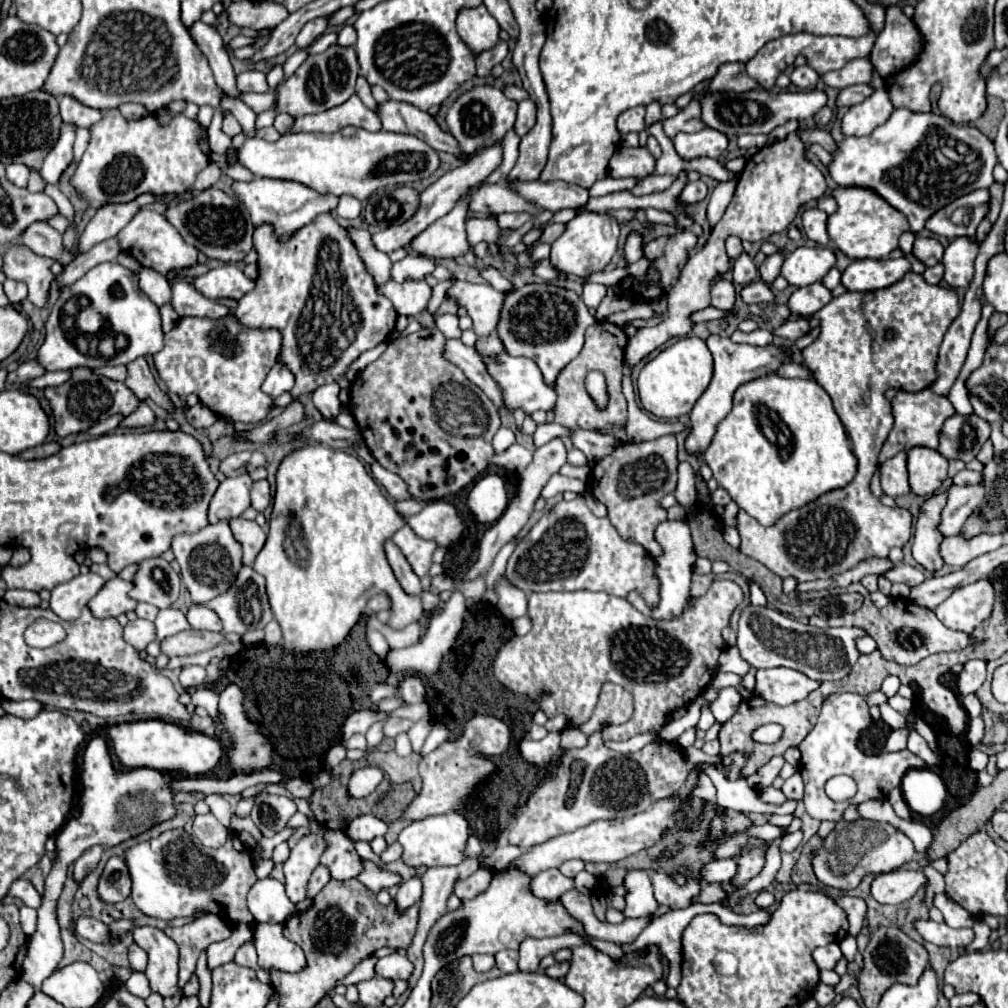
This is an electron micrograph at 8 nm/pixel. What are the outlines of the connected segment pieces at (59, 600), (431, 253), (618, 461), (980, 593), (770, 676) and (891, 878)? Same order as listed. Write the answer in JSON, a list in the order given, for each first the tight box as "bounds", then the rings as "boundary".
[{"bounds":[50,573,104,621],"boundary":[[[86,573],[70,579],[68,583],[62,583],[52,589],[50,597],[50,609],[64,621],[72,621],[80,615],[80,611],[86,607],[86,603],[104,587],[104,579],[96,573]]]},{"bounds":[410,217,472,259],"boundary":[[[462,217],[460,221],[440,219],[432,223],[410,245],[416,253],[424,257],[432,257],[432,259],[444,259],[444,257],[456,259],[456,257],[466,255],[472,249],[466,237],[466,227],[464,227]]]},{"bounds":[588,435,678,555],"boundary":[[[664,435],[644,443],[618,443],[610,455],[600,459],[588,477],[588,491],[606,505],[608,519],[618,533],[642,545],[650,555],[660,555],[660,545],[654,541],[656,523],[666,519],[666,509],[660,507],[660,499],[674,493],[678,481],[676,437]]]},{"bounds":[934,579,994,633],"boundary":[[[980,579],[956,589],[944,603],[934,609],[934,613],[946,627],[970,633],[992,615],[992,607],[994,585],[990,579]]]},{"bounds":[754,667,820,705],"boundary":[[[776,667],[776,669],[760,669],[756,673],[754,693],[774,705],[790,705],[808,697],[818,687],[820,681],[812,681],[800,671],[788,667]]]},{"bounds":[870,869,926,905],"boundary":[[[898,869],[898,871],[874,875],[870,891],[874,899],[882,905],[900,905],[924,885],[926,885],[926,877],[922,871]]]}]

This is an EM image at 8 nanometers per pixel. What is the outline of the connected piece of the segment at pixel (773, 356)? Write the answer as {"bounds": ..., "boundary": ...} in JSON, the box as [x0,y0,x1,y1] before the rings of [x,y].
{"bounds":[686,335,792,457],"boundary":[[[712,335],[706,339],[706,345],[710,349],[710,353],[714,355],[714,375],[712,381],[708,385],[708,389],[700,395],[700,399],[696,401],[694,409],[690,411],[690,427],[688,427],[688,437],[686,437],[686,451],[688,455],[698,457],[700,453],[704,453],[716,433],[718,423],[730,413],[732,409],[732,395],[736,391],[738,385],[752,381],[760,375],[766,375],[768,371],[776,371],[780,365],[784,363],[792,363],[792,349],[784,349],[782,345],[776,343],[768,343],[764,347],[758,345],[738,345],[730,339]]]}

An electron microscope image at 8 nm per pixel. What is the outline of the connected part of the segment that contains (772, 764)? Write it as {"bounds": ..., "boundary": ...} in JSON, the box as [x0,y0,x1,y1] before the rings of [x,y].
{"bounds":[746,757,784,789],"boundary":[[[772,757],[764,767],[760,767],[760,771],[756,771],[754,775],[750,775],[746,781],[752,789],[764,789],[768,787],[780,773],[784,765],[784,757]]]}

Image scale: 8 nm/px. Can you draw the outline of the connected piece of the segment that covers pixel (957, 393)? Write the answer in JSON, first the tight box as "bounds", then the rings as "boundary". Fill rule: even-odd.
{"bounds":[948,379,972,415],"boundary":[[[956,379],[956,383],[950,389],[948,399],[960,415],[970,415],[972,413],[972,403],[970,403],[966,391],[964,391],[964,379]]]}

